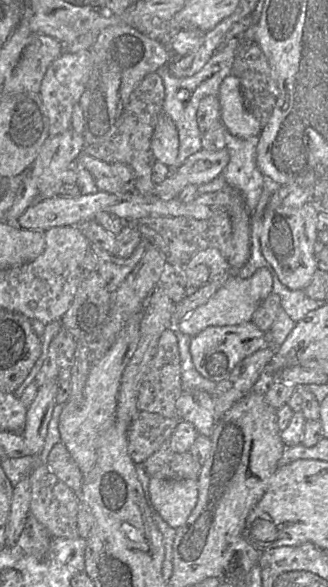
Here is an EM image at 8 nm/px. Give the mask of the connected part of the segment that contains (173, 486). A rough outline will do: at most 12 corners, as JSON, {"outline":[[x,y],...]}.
{"outline":[[150,477],[153,507],[172,528],[198,501],[198,481]]}

